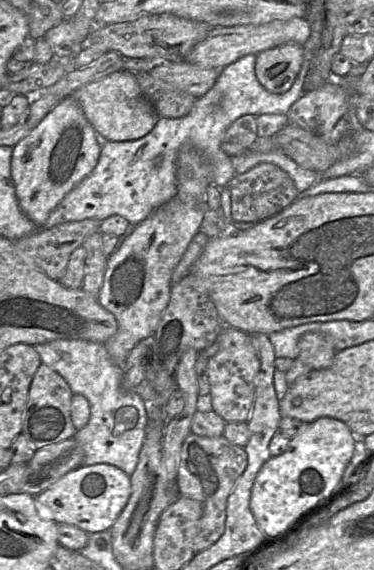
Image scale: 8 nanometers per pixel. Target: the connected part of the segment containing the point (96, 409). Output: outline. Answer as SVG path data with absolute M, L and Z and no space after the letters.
M57 339L33 346L42 363L59 373L68 383L74 394L83 395L90 403L90 419L86 426L77 431L74 439L83 450L82 466L110 464L131 476L136 470L142 448L146 426L146 402L136 391L125 391L121 387L123 370L112 360L102 343L87 340Z

